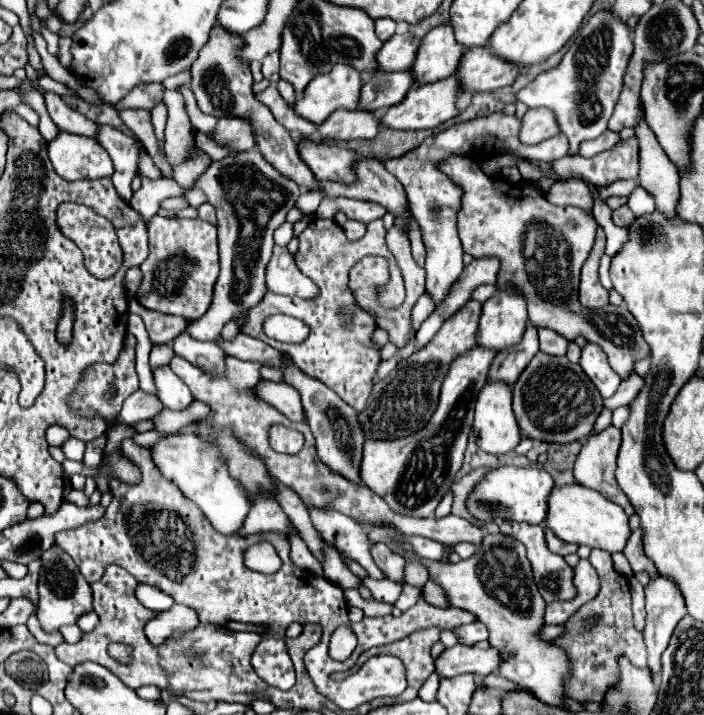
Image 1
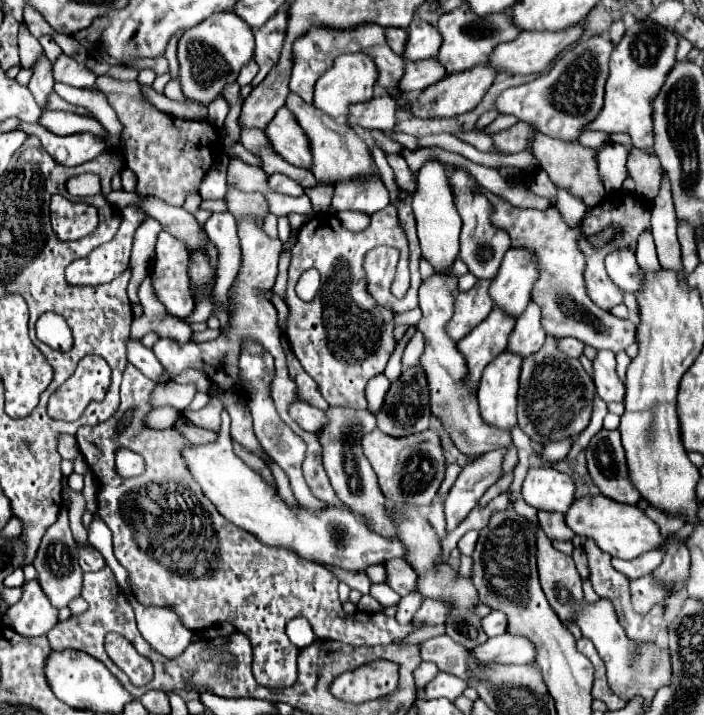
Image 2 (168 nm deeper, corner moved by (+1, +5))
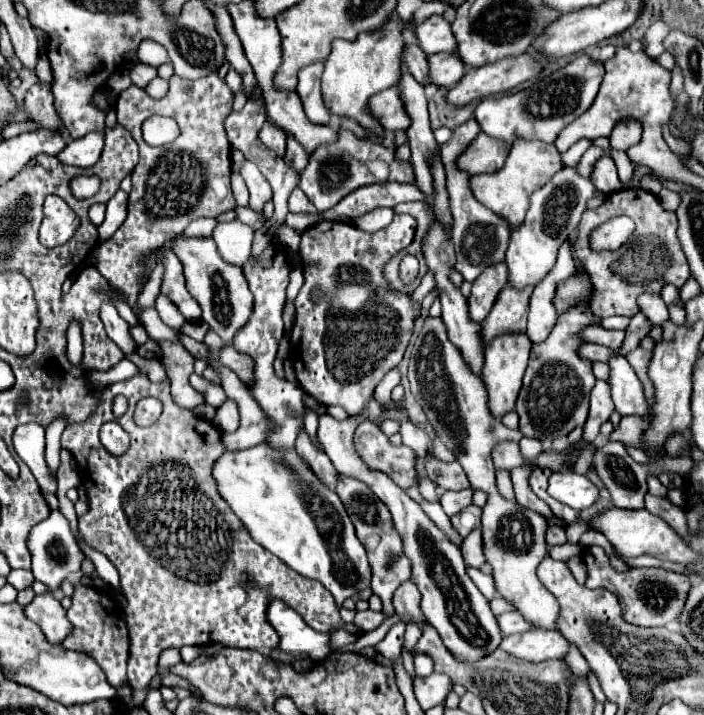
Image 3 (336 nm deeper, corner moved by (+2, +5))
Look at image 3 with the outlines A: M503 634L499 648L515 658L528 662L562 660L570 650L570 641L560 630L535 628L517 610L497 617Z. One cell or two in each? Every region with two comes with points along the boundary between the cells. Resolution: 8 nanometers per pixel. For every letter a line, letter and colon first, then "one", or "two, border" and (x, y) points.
A: two, border (535, 628), (519, 632), (503, 635)

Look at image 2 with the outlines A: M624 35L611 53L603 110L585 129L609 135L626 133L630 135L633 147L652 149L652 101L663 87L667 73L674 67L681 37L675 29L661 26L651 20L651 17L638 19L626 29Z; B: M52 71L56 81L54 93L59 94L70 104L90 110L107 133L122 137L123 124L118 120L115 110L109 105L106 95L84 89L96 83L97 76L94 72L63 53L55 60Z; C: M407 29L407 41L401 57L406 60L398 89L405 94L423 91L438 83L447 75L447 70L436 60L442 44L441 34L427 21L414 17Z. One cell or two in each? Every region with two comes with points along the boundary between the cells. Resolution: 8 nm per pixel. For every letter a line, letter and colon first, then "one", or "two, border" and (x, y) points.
A: one
B: two, border (56, 82), (60, 81), (83, 89)
C: two, border (435, 57), (420, 59), (406, 61)

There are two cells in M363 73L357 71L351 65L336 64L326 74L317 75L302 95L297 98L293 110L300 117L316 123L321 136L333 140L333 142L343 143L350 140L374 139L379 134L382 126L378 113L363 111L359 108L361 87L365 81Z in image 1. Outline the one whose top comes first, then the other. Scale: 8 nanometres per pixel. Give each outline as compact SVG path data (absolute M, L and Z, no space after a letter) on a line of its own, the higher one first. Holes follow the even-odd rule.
M336 64L326 74L317 75L309 85L306 90L303 91L302 95L297 98L293 110L300 117L308 119L316 125L321 125L328 119L329 115L335 113L340 109L356 110L359 108L359 100L361 87L365 81L363 73L357 71L351 65L346 64Z
M340 109L329 115L328 119L318 125L318 132L321 136L343 143L350 140L374 139L379 134L382 126L378 113L356 110Z

